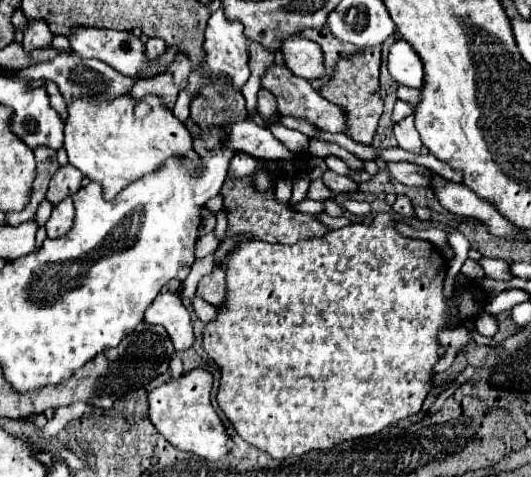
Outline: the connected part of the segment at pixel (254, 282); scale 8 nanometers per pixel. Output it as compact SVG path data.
M380 212L370 224L352 222L338 230L328 230L322 238L300 240L292 246L270 244L262 240L246 240L240 242L234 250L230 250L222 264L226 266L226 298L220 306L216 306L216 316L204 326L204 350L218 364L222 372L222 384L218 388L218 404L224 410L226 418L234 424L238 434L258 450L268 452L272 458L290 458L302 456L316 448L332 448L342 440L366 438L382 432L386 426L414 416L420 412L424 398L432 390L434 384L434 364L438 362L438 334L448 326L448 320L456 326L476 320L486 308L486 292L476 288L476 284L454 288L452 296L444 296L444 282L448 276L448 260L436 250L430 240L402 236L396 228L396 218L392 214Z

